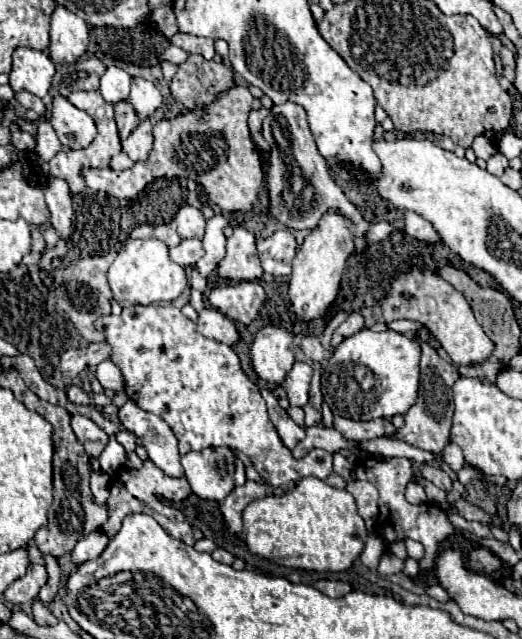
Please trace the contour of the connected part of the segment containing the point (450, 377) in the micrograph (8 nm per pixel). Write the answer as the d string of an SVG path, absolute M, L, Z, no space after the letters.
M421 342L423 354L421 354L421 384L419 384L419 398L415 402L415 406L411 406L411 410L405 414L405 426L395 434L395 438L405 440L407 444L421 448L421 450L429 450L433 454L443 454L445 448L451 444L451 424L453 424L453 394L451 388L453 384L461 378L459 370L445 362L443 358L439 358L439 354L425 342Z

